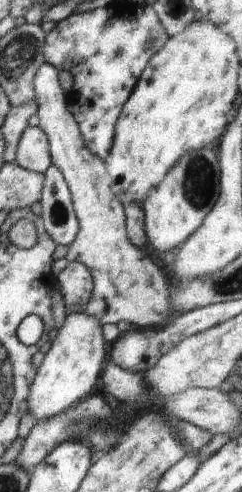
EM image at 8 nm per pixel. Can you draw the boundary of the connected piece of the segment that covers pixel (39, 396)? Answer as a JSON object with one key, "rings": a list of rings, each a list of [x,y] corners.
{"rings":[[[86,311],[66,314],[30,385],[28,408],[38,421],[69,409],[98,386],[102,362],[106,360],[105,344],[102,325],[91,314]]]}

